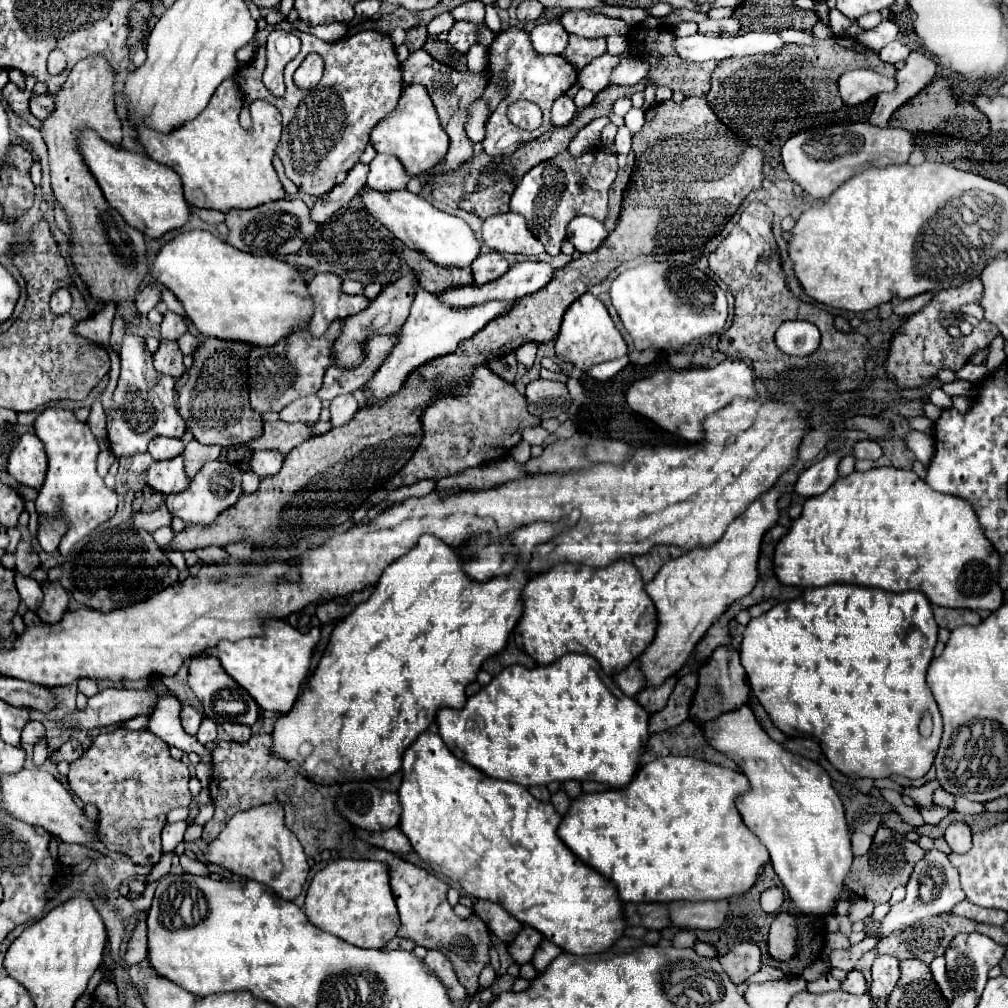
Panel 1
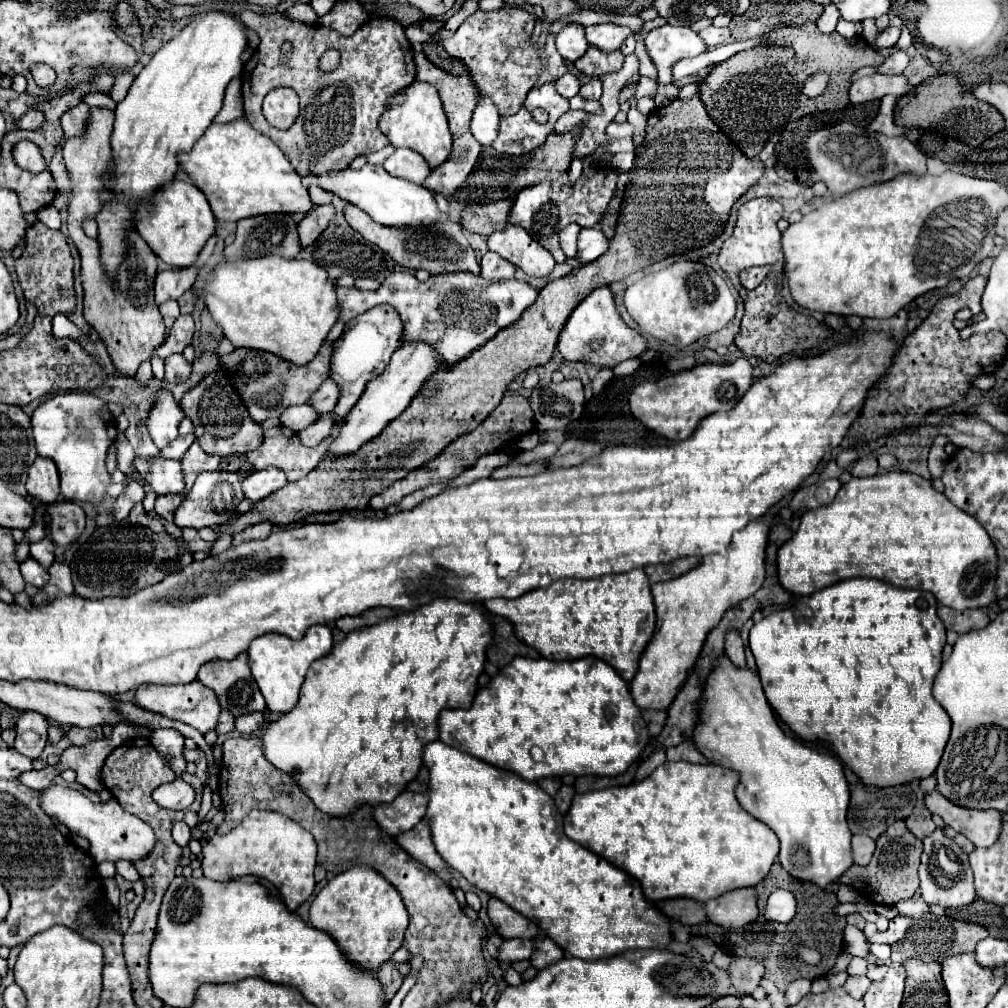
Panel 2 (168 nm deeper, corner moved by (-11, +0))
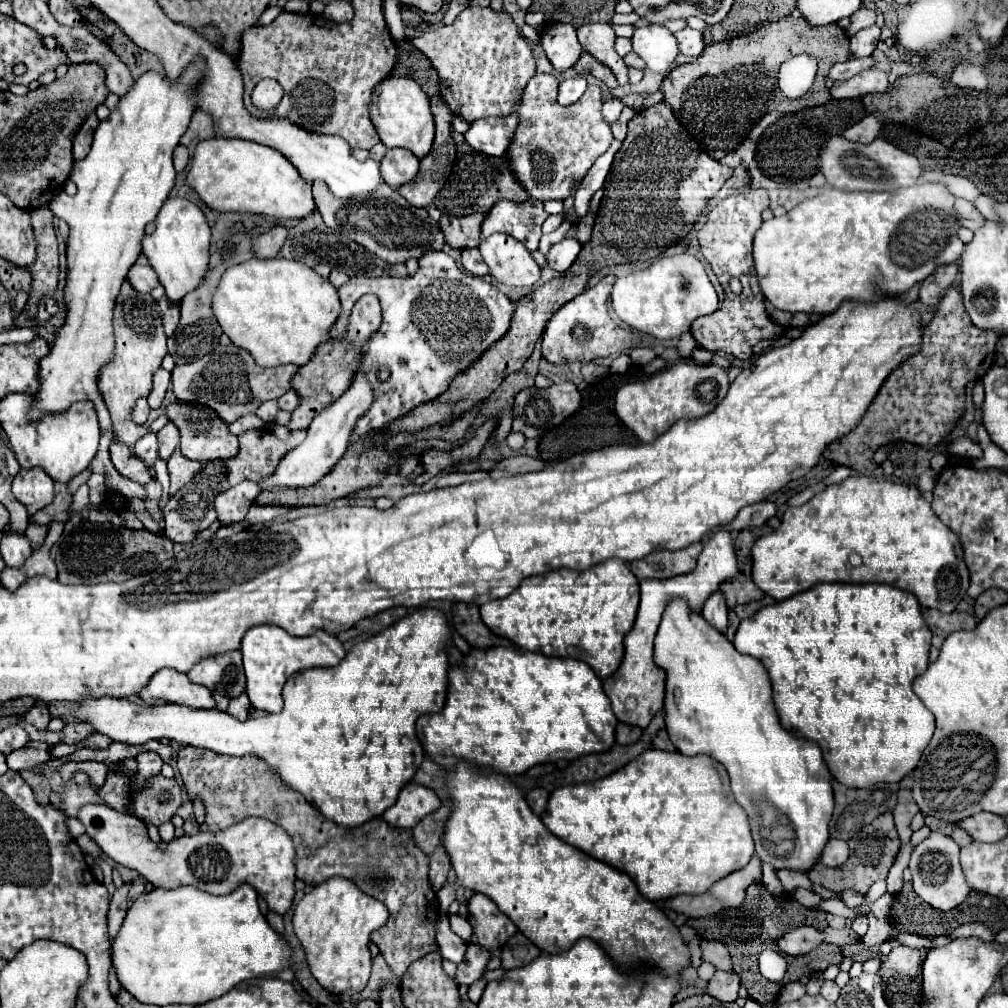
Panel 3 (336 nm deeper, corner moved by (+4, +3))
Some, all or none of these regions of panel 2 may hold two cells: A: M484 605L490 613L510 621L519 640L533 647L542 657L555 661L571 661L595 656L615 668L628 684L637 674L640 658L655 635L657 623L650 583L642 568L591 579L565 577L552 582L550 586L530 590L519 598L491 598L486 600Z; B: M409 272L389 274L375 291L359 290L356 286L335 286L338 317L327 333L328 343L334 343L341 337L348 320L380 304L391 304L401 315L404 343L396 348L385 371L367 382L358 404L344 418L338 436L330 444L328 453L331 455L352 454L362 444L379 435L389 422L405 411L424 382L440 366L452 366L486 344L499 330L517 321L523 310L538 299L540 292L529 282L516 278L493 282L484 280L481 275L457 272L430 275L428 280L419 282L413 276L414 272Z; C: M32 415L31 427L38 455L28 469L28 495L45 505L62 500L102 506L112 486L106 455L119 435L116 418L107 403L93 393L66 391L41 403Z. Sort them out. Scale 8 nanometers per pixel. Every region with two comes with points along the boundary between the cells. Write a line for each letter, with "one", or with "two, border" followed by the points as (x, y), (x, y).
A: one
B: two, border (404, 341), (408, 339), (429, 341), (441, 354), (441, 365)
C: two, border (38, 455), (48, 457), (56, 466), (59, 476), (59, 496), (61, 499)

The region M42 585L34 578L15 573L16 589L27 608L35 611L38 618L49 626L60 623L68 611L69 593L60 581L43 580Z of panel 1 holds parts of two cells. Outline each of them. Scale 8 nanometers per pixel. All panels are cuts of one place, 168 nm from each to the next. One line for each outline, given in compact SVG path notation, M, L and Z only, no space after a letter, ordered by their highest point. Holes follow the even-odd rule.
M15 573L16 589L20 595L20 599L25 602L27 608L31 611L36 611L39 604L42 603L43 591L41 584L36 582L34 578L23 576Z
M46 578L42 582L43 599L36 608L38 618L49 626L60 623L68 611L69 593L63 588L60 581L50 581Z

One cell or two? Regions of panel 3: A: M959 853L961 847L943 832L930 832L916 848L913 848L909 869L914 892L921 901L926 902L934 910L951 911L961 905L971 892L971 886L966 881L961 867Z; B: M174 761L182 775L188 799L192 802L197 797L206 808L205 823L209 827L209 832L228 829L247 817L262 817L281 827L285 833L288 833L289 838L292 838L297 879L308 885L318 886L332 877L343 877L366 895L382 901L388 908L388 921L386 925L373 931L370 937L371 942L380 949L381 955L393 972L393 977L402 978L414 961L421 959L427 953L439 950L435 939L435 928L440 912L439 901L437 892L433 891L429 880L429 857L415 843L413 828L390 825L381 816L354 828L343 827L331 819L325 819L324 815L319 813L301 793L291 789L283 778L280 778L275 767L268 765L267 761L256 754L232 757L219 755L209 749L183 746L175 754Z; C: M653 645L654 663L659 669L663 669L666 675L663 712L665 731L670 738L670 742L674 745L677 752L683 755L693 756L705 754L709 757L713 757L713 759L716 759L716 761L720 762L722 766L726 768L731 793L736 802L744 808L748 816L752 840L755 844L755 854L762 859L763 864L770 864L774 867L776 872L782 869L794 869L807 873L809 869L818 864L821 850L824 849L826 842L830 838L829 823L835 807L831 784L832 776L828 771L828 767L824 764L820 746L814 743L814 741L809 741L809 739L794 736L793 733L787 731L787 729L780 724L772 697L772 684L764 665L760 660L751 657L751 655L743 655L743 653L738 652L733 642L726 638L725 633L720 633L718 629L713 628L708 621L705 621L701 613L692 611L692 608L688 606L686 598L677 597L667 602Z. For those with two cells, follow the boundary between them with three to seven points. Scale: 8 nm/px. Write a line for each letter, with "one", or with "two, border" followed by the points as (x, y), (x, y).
A: one
B: one
C: one

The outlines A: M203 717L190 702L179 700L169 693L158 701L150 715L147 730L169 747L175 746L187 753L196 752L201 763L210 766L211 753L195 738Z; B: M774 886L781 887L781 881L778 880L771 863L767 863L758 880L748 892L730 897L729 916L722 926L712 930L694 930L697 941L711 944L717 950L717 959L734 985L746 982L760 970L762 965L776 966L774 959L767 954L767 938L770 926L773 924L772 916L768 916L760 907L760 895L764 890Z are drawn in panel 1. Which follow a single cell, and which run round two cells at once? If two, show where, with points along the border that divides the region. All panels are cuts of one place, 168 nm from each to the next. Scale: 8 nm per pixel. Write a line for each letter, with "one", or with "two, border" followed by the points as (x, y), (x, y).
A: two, border (179, 700), (179, 720), (181, 726), (194, 736)
B: two, border (718, 956), (727, 952), (738, 942), (750, 941), (759, 948), (760, 961), (763, 964)

